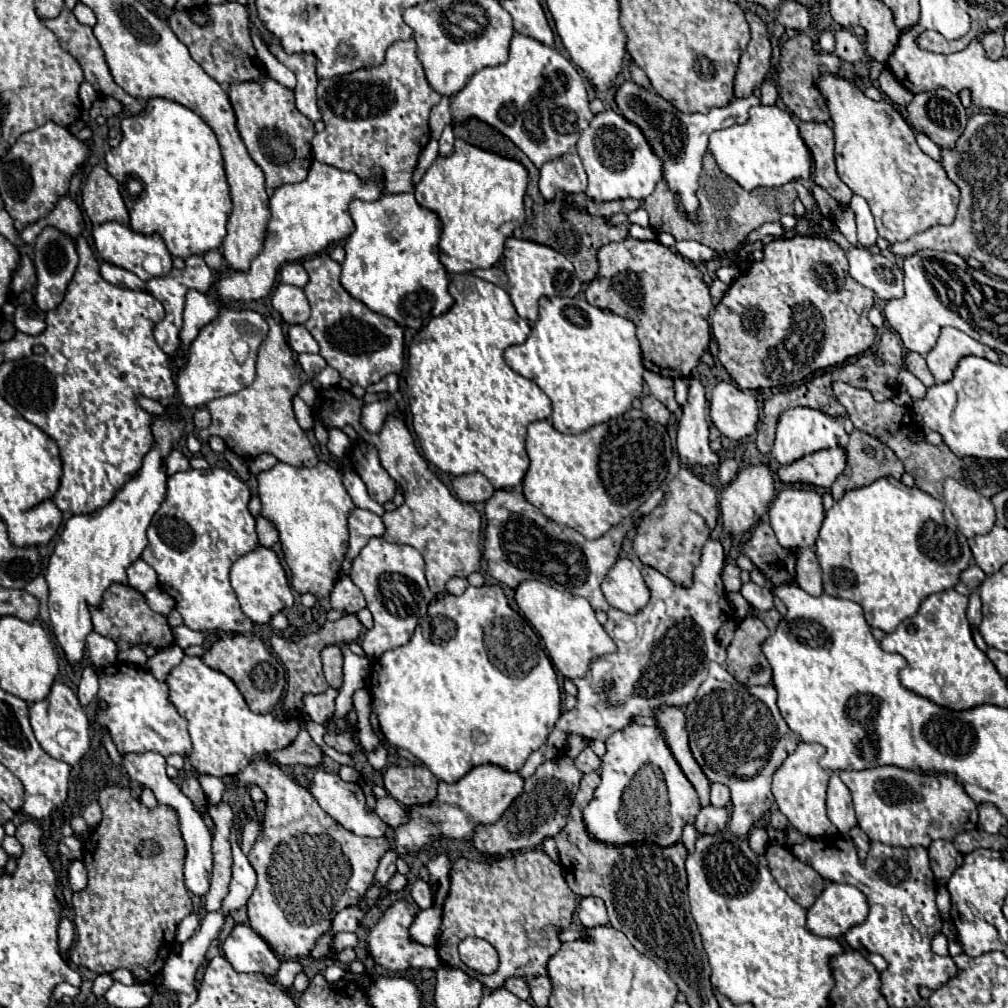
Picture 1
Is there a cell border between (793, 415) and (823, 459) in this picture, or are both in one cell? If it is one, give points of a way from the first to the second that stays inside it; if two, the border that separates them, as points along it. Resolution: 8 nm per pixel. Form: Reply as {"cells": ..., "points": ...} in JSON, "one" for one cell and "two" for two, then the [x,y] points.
{"cells":"two","points":[[781,465],[791,464],[794,460],[799,460],[808,454],[812,454],[812,452],[818,452],[818,450],[845,447]]}

